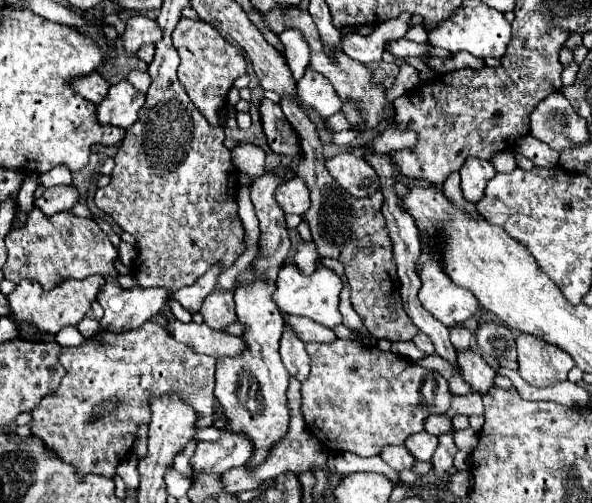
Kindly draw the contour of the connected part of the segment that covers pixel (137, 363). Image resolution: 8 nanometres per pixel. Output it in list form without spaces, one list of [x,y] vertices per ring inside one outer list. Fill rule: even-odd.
[[[144,323],[140,329],[126,333],[110,333],[98,331],[80,347],[64,347],[60,353],[60,361],[66,369],[66,377],[58,391],[50,397],[44,397],[40,405],[32,411],[32,435],[40,437],[58,457],[76,465],[80,473],[98,473],[98,475],[116,475],[116,467],[122,459],[126,459],[132,451],[136,431],[140,423],[150,421],[148,397],[156,395],[182,395],[200,415],[198,427],[212,425],[212,409],[214,409],[214,365],[216,359],[208,355],[198,355],[194,349],[174,341],[164,327],[156,323]]]

